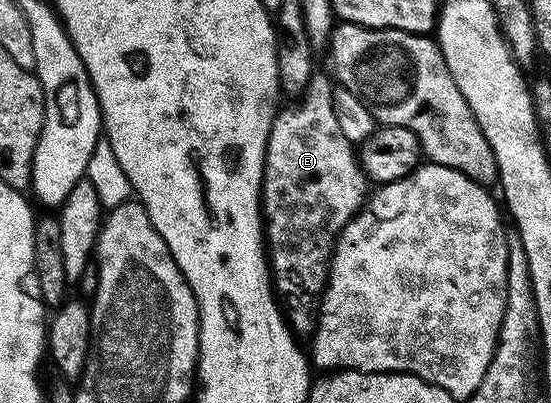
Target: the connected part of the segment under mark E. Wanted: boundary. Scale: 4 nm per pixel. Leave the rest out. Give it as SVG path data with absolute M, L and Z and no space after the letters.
M312 80L299 98L300 109L281 108L277 112L264 152L260 208L268 268L274 292L296 335L311 334L316 300L328 282L332 246L370 193L357 150L338 127L332 106L334 85L328 81Z

